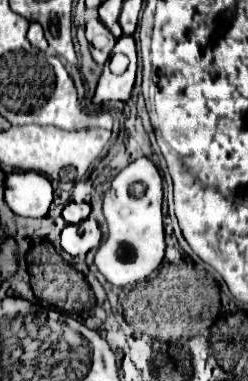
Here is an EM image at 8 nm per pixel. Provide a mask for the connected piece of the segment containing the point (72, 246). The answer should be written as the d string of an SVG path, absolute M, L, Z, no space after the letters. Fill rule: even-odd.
M95 218L83 220L81 224L67 224L61 230L61 248L71 254L87 254L89 250L97 248L101 242L101 226Z

